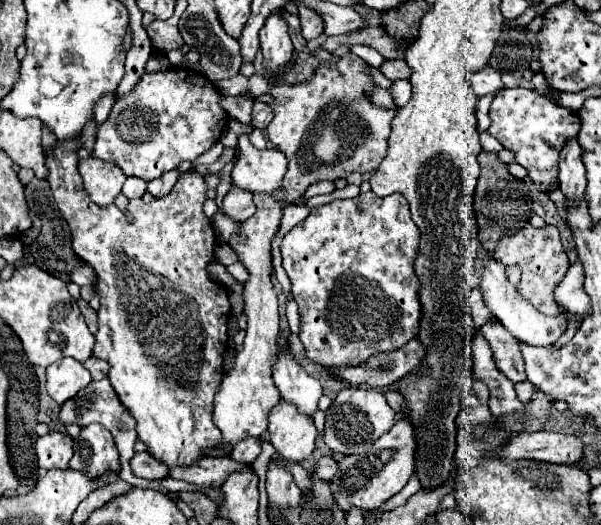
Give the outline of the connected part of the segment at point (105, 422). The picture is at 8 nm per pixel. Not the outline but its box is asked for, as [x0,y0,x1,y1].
[60,378,170,495]

